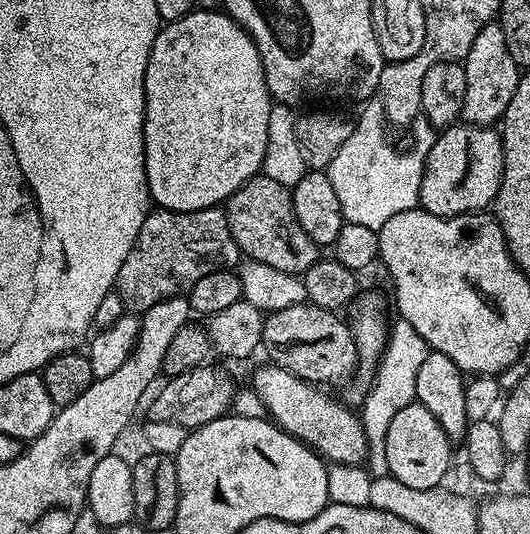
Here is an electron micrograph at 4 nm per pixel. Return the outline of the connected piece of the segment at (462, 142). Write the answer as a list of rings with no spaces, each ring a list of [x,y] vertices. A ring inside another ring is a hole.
[[[454,123],[434,136],[433,146],[427,151],[423,183],[419,187],[420,208],[440,217],[454,217],[460,213],[479,213],[488,210],[496,202],[504,170],[505,142],[496,128],[488,125]]]

